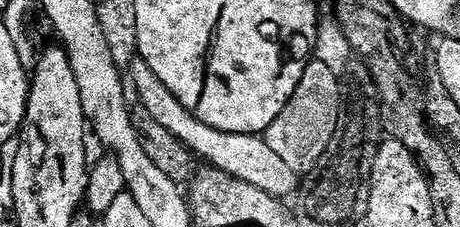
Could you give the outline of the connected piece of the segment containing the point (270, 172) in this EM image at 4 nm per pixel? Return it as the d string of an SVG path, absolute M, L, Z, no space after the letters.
M136 59L133 62L130 81L131 77L136 84L136 93L140 96L139 104L144 105L146 111L150 111L154 123L162 123L162 127L166 127L170 135L174 135L187 149L192 150L199 160L201 157L211 168L226 171L258 187L258 191L266 191L281 199L288 199L291 193L293 196L297 192L298 174L290 171L290 167L282 163L282 158L275 151L270 151L268 142L263 136L250 133L227 133L202 123L190 111L186 111L182 103L178 103L178 99L168 90L166 83L162 83L162 79L158 79L158 75L154 75L154 71L150 71L150 67L144 61Z

